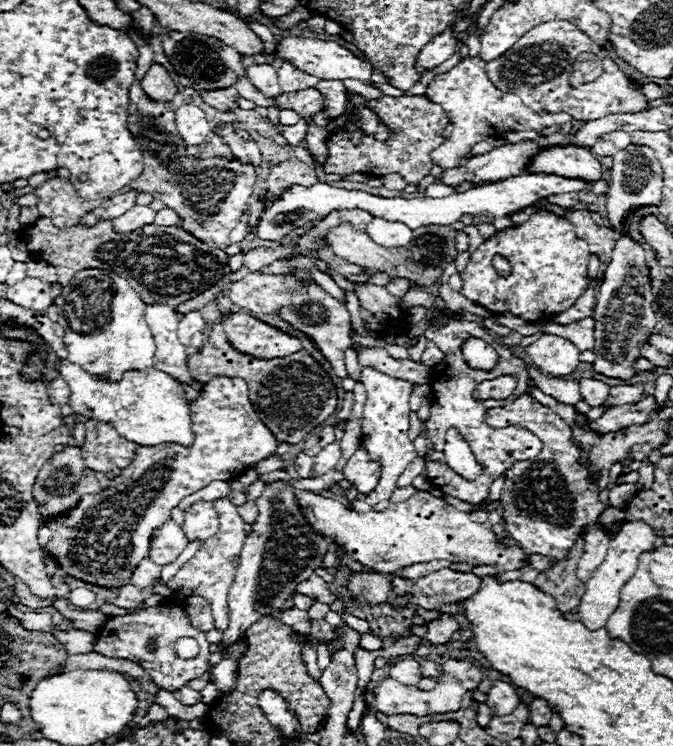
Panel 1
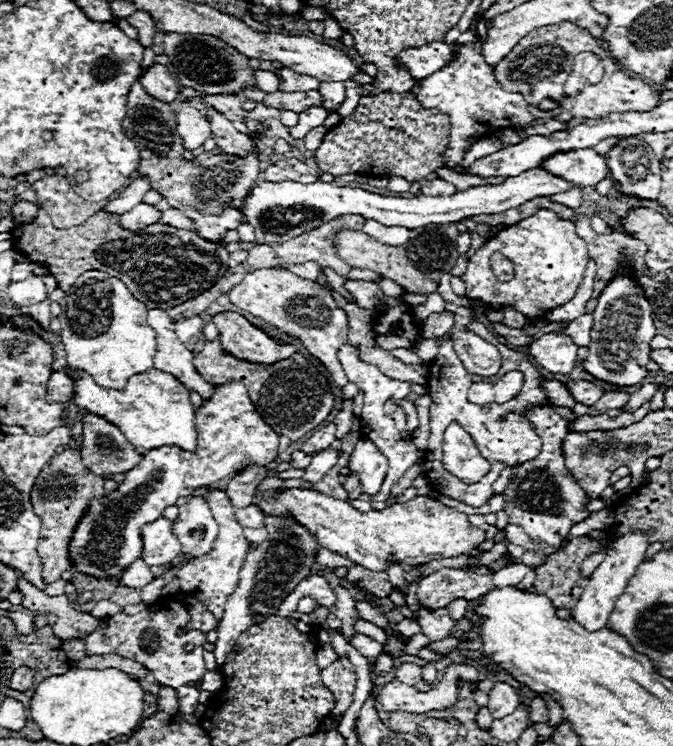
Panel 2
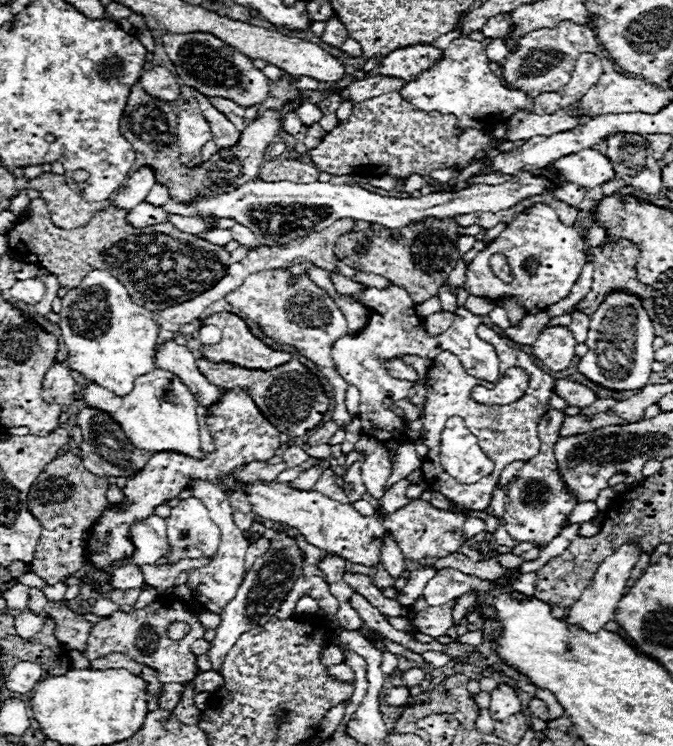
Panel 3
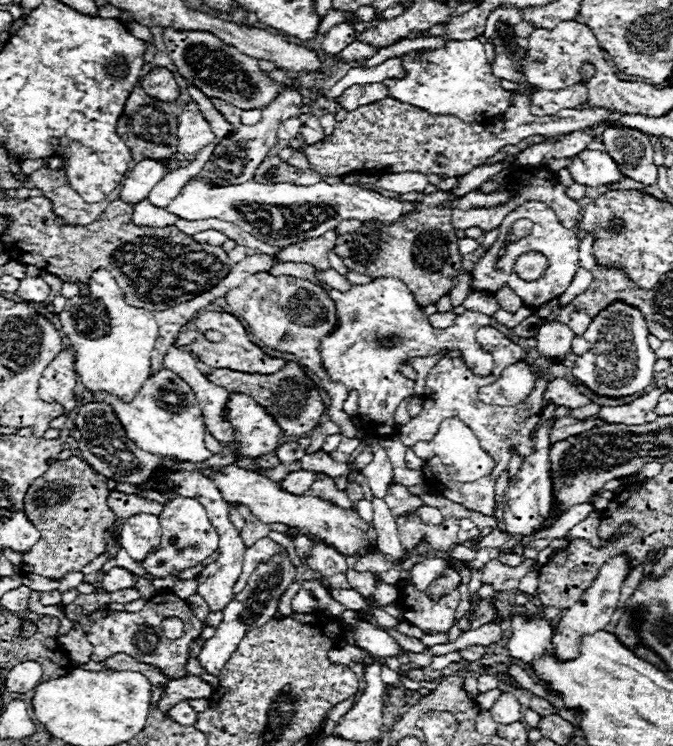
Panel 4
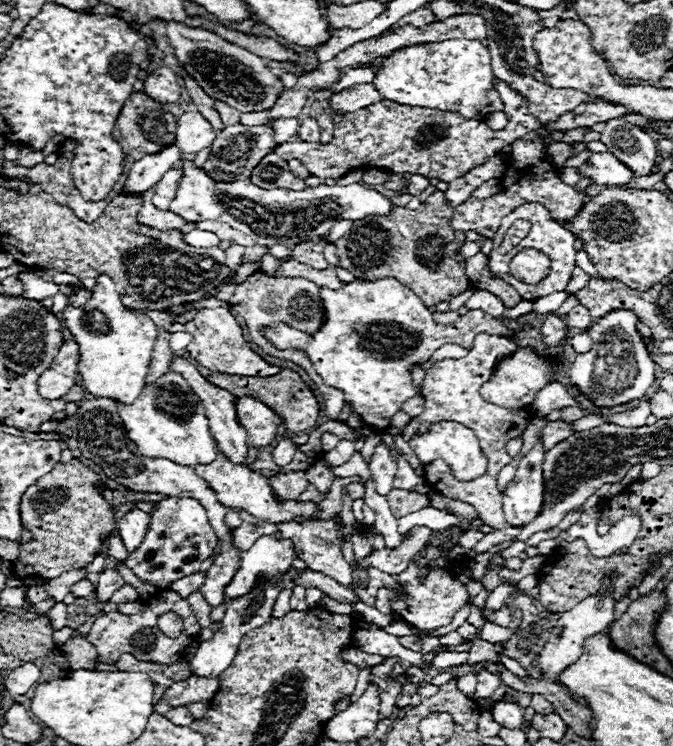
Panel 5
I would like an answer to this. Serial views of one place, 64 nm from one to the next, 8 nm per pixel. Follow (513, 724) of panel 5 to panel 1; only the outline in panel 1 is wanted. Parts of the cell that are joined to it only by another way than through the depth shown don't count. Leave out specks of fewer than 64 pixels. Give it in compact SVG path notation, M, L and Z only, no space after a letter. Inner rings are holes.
M498 680L490 688L486 704L490 706L494 716L506 716L518 706L518 702L520 702L520 698L516 694L516 688L512 684L506 684L506 682Z

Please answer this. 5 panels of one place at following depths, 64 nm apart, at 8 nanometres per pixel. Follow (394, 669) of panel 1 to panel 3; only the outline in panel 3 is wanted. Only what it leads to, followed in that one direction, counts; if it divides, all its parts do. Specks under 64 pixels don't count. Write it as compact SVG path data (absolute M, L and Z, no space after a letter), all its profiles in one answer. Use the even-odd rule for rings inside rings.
M410 668L410 670L404 672L406 686L418 686L418 684L422 684L424 678L426 678L426 674L424 674L422 668Z

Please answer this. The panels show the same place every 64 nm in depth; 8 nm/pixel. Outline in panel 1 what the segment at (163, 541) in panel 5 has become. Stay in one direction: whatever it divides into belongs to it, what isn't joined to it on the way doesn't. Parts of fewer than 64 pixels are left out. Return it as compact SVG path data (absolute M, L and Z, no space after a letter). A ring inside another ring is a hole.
M198 500L188 510L184 510L182 530L190 542L206 542L212 538L218 532L218 514L214 512L214 504Z

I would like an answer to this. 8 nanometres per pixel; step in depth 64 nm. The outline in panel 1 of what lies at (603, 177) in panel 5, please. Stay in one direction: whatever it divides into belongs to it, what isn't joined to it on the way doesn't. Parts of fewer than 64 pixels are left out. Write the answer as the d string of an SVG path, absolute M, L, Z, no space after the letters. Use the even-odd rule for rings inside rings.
M548 148L546 152L534 156L528 170L578 178L592 184L602 178L600 160L586 148Z

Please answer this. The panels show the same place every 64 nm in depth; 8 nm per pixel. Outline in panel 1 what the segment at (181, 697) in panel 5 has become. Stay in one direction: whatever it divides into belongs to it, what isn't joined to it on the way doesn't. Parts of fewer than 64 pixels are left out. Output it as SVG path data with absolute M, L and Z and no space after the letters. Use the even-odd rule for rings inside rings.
M160 690L158 696L154 698L154 702L158 706L162 706L170 716L178 718L178 720L191 721L204 716L208 711L208 706L202 702L194 706L183 706L174 697L174 694L168 692L168 690Z

